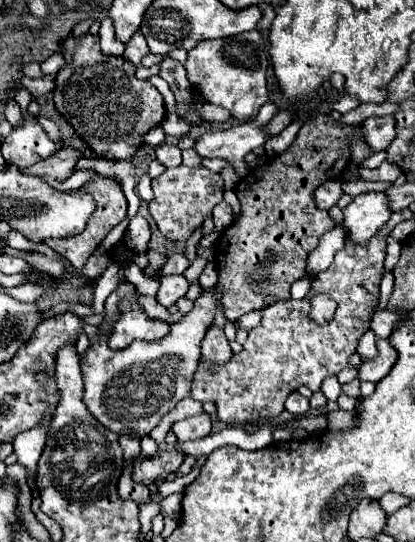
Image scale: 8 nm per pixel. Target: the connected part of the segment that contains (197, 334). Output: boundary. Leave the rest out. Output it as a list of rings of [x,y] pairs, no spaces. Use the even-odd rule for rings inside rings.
[[[209,288],[203,292],[189,314],[177,324],[171,324],[171,332],[161,342],[133,342],[123,350],[109,348],[111,328],[101,334],[97,342],[81,358],[81,372],[85,382],[83,402],[87,410],[111,432],[131,434],[133,438],[149,436],[149,432],[161,422],[161,418],[177,406],[183,398],[189,398],[193,374],[199,366],[201,340],[213,322],[219,292]]]

